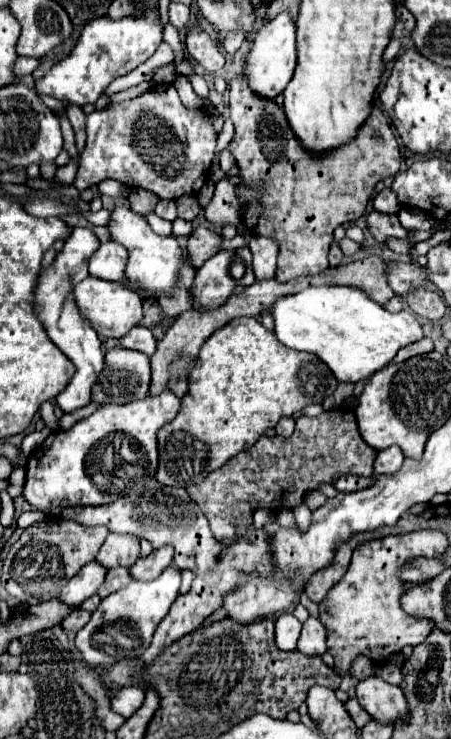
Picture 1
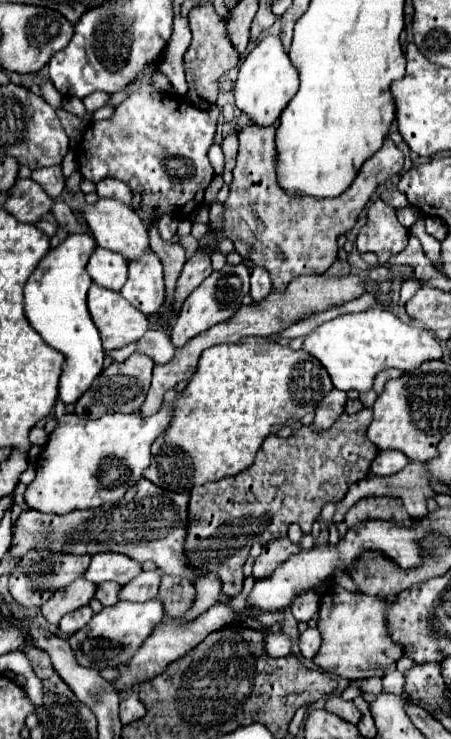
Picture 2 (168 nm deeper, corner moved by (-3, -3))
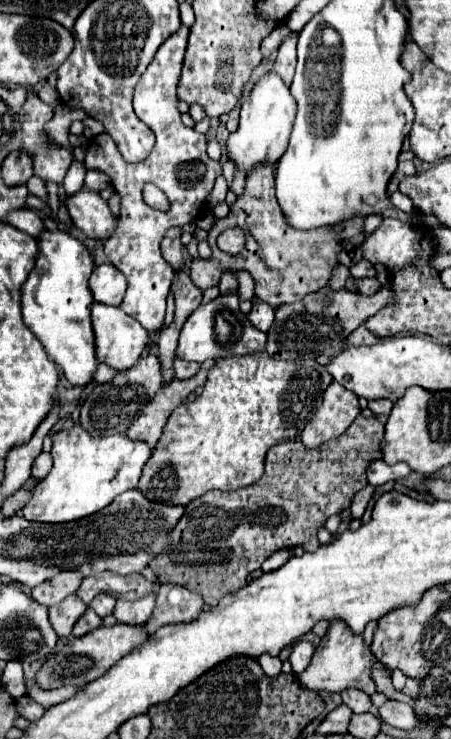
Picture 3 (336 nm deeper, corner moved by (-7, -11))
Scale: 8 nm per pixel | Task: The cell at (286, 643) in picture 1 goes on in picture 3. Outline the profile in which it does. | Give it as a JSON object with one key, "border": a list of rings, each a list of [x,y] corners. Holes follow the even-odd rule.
{"border":[[[261,654],[259,656],[259,664],[263,668],[263,672],[267,676],[277,676],[281,672],[281,658],[279,656],[271,656],[271,654]]]}

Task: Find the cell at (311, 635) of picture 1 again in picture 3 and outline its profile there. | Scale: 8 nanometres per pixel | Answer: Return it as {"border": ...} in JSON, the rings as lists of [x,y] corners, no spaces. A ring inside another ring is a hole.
{"border":[[[297,642],[295,644],[295,648],[289,656],[289,662],[291,662],[295,674],[301,674],[309,666],[309,662],[313,658],[313,652],[315,652],[315,648],[313,648],[311,642]]]}

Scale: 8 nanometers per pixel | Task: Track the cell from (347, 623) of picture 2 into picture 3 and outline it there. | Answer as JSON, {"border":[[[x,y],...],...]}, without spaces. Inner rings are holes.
{"border":[[[331,620],[327,636],[321,638],[321,644],[315,650],[309,668],[297,678],[301,680],[301,684],[305,684],[305,688],[313,688],[315,692],[319,690],[343,692],[345,688],[359,688],[367,694],[375,694],[377,686],[371,676],[371,670],[375,664],[377,664],[377,658],[371,654],[371,644],[365,644],[361,634],[355,636],[343,620]]]}

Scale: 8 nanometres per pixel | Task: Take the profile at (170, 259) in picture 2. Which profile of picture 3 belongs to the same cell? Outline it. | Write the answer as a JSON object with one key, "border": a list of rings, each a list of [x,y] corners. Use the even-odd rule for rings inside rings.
{"border":[[[171,228],[167,234],[165,234],[165,240],[161,242],[161,252],[165,256],[165,260],[173,266],[173,270],[181,270],[183,268],[183,250],[185,246],[181,244],[181,232],[179,228]]]}

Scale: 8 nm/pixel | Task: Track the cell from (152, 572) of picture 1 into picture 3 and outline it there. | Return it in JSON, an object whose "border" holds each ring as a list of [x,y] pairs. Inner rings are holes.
{"border":[[[147,594],[135,602],[129,602],[129,600],[119,600],[115,610],[113,610],[113,616],[117,618],[117,622],[125,622],[125,624],[145,624],[151,616],[155,608],[155,594]]]}

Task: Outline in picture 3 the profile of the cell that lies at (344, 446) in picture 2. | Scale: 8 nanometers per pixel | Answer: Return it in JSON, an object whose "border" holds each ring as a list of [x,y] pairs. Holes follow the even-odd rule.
{"border":[[[357,416],[355,422],[337,440],[329,440],[319,448],[309,450],[299,440],[287,440],[271,446],[265,460],[265,474],[255,484],[239,488],[235,492],[211,490],[193,500],[185,508],[185,514],[179,520],[177,528],[173,528],[173,534],[169,534],[165,552],[161,552],[161,556],[157,556],[157,560],[153,560],[153,564],[149,566],[159,576],[159,582],[171,582],[185,586],[191,592],[201,592],[207,606],[217,606],[223,596],[247,586],[245,578],[261,568],[263,560],[269,558],[273,552],[291,550],[295,546],[301,546],[305,552],[315,552],[319,548],[317,530],[323,528],[329,516],[349,508],[353,496],[367,486],[365,470],[373,460],[381,458],[381,438],[381,420],[377,420],[375,416]]]}

